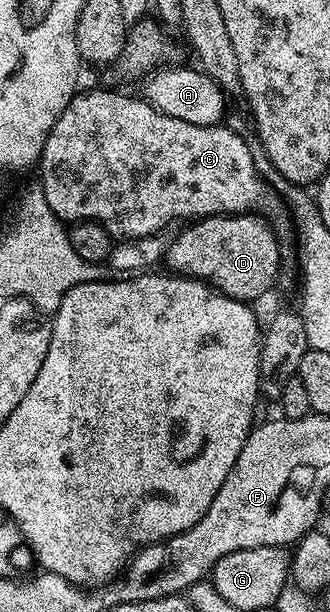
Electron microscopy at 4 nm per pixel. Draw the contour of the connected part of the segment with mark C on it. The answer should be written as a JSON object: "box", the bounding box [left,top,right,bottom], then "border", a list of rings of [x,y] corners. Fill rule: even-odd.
{"box":[39,90,265,240],"border":[[[93,90],[90,94],[74,93],[68,99],[63,112],[57,115],[55,128],[49,130],[47,144],[41,146],[41,179],[39,185],[45,194],[47,204],[51,212],[66,224],[93,221],[99,223],[103,229],[110,234],[113,240],[128,240],[131,238],[142,238],[152,234],[161,234],[164,226],[177,222],[180,218],[185,220],[196,220],[209,218],[213,214],[247,214],[260,211],[260,206],[265,202],[265,182],[257,171],[257,162],[249,151],[249,146],[233,130],[228,130],[225,124],[215,126],[200,126],[199,124],[187,124],[187,120],[175,120],[175,116],[167,116],[159,112],[154,106],[145,101],[144,97],[131,98],[127,94],[116,94],[113,90]]]}

